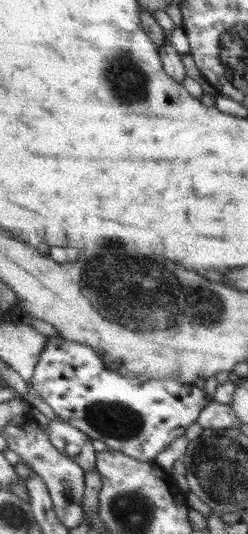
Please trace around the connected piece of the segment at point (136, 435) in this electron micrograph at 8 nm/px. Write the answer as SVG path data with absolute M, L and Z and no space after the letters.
M59 337L48 339L31 380L34 390L59 419L68 421L72 427L92 440L103 441L110 450L121 451L124 455L142 462L152 462L172 441L185 434L187 427L196 422L200 410L215 402L213 398L206 396L206 389L199 389L194 384L182 384L177 379L138 379L136 376L122 376L114 369L106 367L99 351Z

